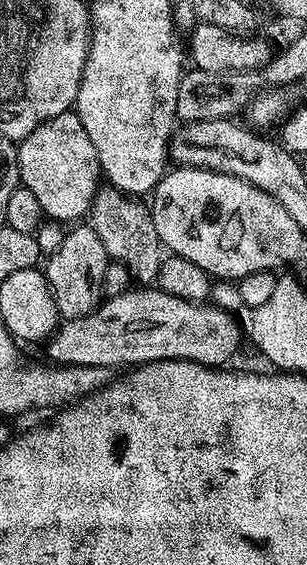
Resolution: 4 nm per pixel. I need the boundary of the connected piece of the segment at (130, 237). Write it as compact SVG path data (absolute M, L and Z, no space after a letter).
M100 187L95 193L89 213L89 227L105 246L112 261L124 264L140 285L147 286L158 281L159 267L165 259L165 249L159 240L157 226L153 226L151 209L136 197L127 195L119 188Z

